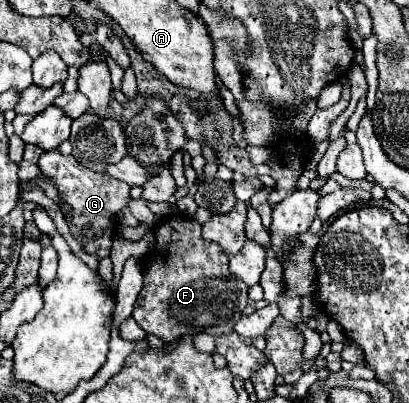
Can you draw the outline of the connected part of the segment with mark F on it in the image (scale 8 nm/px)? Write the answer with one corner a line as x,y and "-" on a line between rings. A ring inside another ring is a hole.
181,214
165,216
155,228
155,236
157,244
149,252
149,256
155,258
143,274
143,288
133,310
135,322
163,342
199,332
211,336
233,332
241,312
247,308
249,288
243,288
243,284
227,272
227,256
219,256
219,248
203,240
201,224

